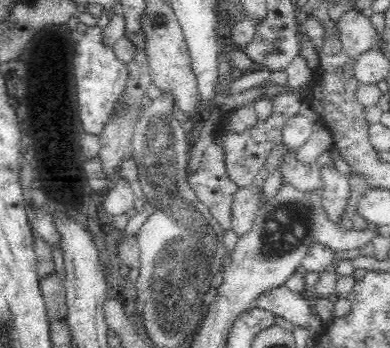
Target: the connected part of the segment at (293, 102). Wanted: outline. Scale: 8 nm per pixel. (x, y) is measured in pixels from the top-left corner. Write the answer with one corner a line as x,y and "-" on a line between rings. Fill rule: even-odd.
286,93
280,94
272,98
272,112
271,116
257,121
255,126
243,130
242,134
230,133
223,136
216,136
222,140
224,149
225,170
229,178
238,186
249,186
261,171
264,171
263,165
271,151
278,145
282,144
282,130
283,126
289,118
299,114
299,107
302,104
301,97
296,94

